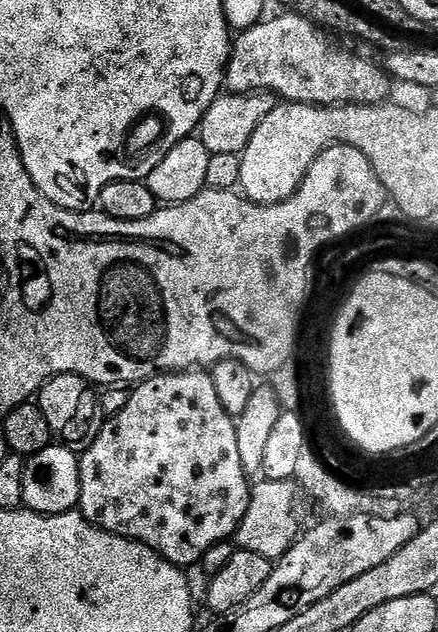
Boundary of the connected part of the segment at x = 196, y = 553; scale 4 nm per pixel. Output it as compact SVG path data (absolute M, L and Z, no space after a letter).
M171 371L159 373L157 377L149 377L146 381L139 381L130 389L128 403L124 403L122 410L107 416L102 422L100 435L96 435L96 443L80 454L80 493L77 508L82 518L92 523L98 529L139 541L148 546L152 551L159 553L166 561L171 561L176 566L197 566L202 557L212 546L221 541L230 541L238 532L238 525L250 506L251 478L246 476L244 463L240 463L240 451L236 448L235 418L224 411L220 398L216 395L216 386L213 385L209 372L206 371Z

